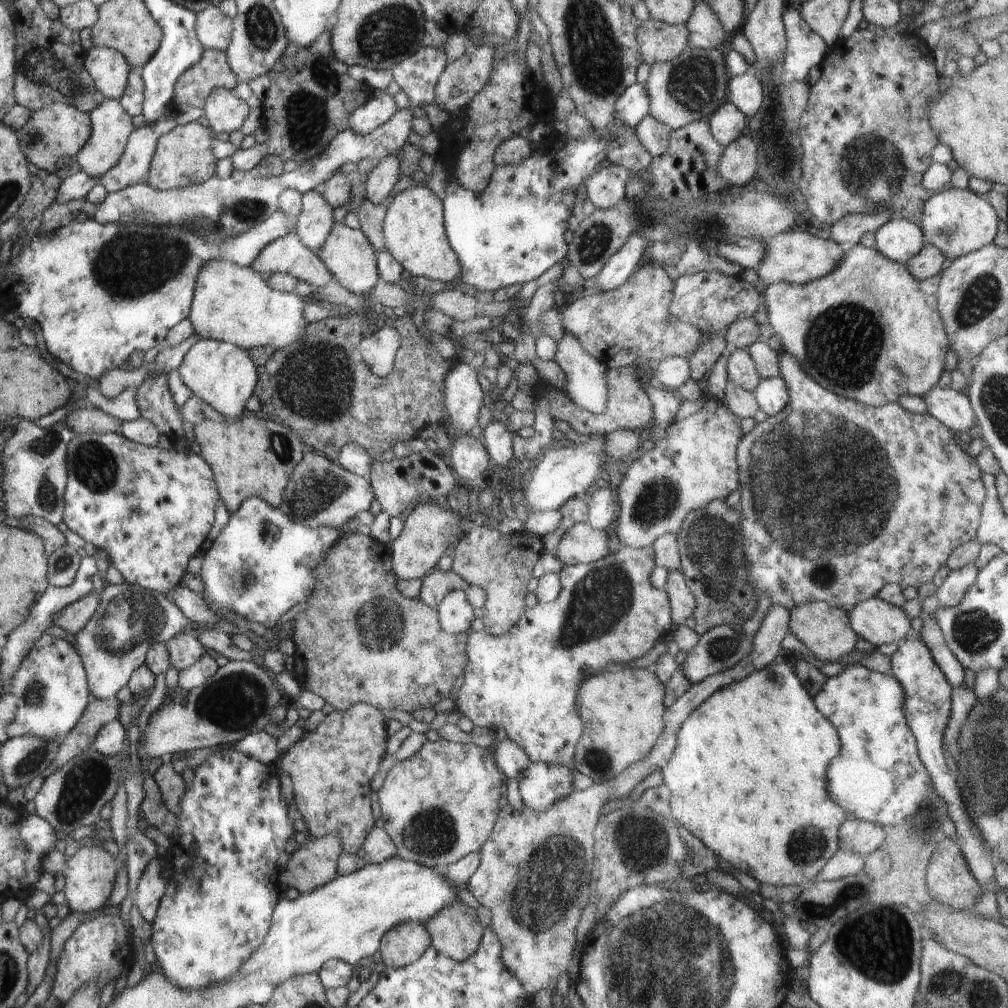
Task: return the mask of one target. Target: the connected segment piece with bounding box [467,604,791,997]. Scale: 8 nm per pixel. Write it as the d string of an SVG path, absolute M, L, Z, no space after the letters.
M772 604L754 635L752 650L732 668L707 676L702 682L693 684L678 700L675 700L663 714L665 724L662 734L658 737L654 748L643 761L631 764L617 777L605 783L594 783L586 790L572 789L562 799L556 800L550 807L536 812L522 805L520 810L509 804L499 810L498 818L482 845L478 854L480 862L474 874L468 879L467 888L478 900L492 911L491 927L501 942L501 959L506 968L522 983L523 989L531 997L538 990L555 991L558 978L568 973L572 954L576 944L576 929L581 912L589 903L589 896L594 894L595 875L598 873L597 856L593 853L595 843L594 831L598 820L605 813L605 807L610 800L624 799L630 792L658 768L663 768L672 758L677 743L677 732L688 715L700 706L711 694L733 682L740 682L753 672L766 668L770 663L782 658L784 652L780 646L782 639L790 633L789 620L791 612L782 605Z

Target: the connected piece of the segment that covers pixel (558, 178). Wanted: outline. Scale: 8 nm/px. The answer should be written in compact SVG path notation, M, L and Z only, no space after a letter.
M591 128L591 132L588 135L578 138L567 136L565 144L563 146L558 146L558 142L556 142L554 134L552 134L552 136L543 140L540 144L538 143L536 146L536 152L521 161L519 165L500 165L499 167L495 167L495 171L492 173L488 186L479 193L462 188L453 180L452 177L449 176L449 185L442 196L444 228L450 246L456 253L462 267L460 274L461 280L468 284L468 286L474 286L478 291L490 290L490 292L495 292L504 286L512 286L512 284L526 284L527 282L542 276L548 268L552 268L557 262L562 262L562 260L567 256L568 244L564 241L564 232L567 230L567 220L572 214L574 202L576 202L576 197L578 196L576 194L576 190L578 190L578 186L580 186L581 183L584 183L591 175L592 171L606 163L607 146L611 143L611 140L612 138L609 135L602 137L599 134L599 130Z

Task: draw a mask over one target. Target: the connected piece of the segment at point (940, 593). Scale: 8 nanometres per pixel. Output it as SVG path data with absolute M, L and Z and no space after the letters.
M967 564L955 571L950 571L944 583L937 588L935 595L939 600L939 611L942 607L956 606L966 591L974 584L979 570L975 564Z

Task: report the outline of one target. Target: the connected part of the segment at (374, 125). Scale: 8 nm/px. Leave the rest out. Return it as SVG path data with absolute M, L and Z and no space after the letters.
M388 92L379 97L373 96L366 104L351 112L348 118L348 126L352 132L367 135L375 131L379 126L388 122L398 110L395 97Z

